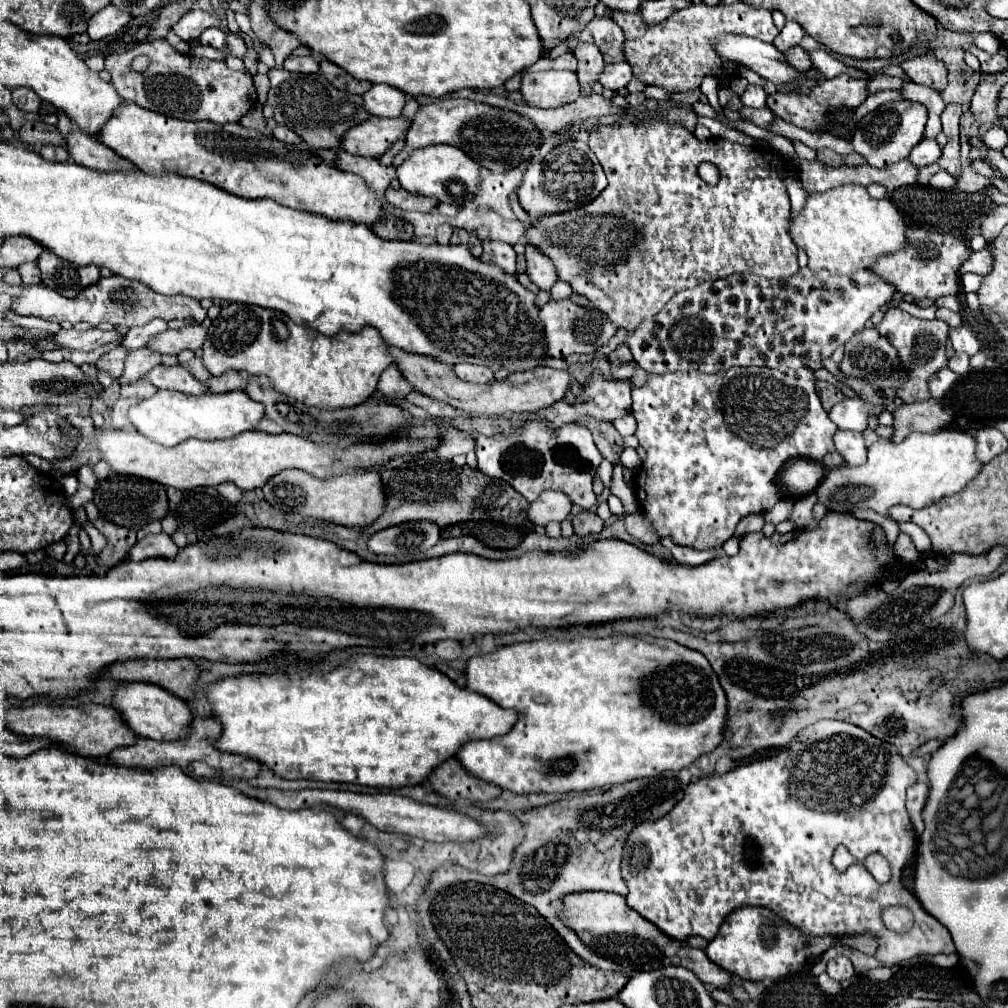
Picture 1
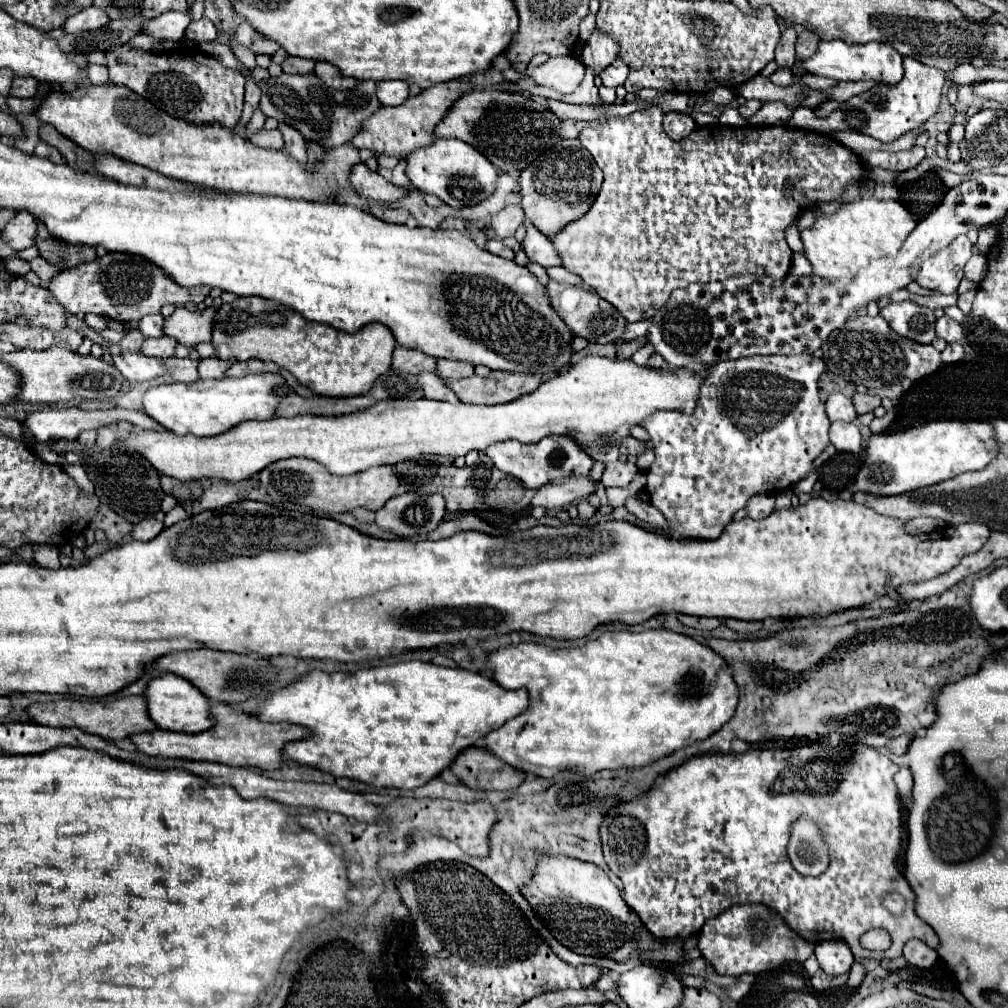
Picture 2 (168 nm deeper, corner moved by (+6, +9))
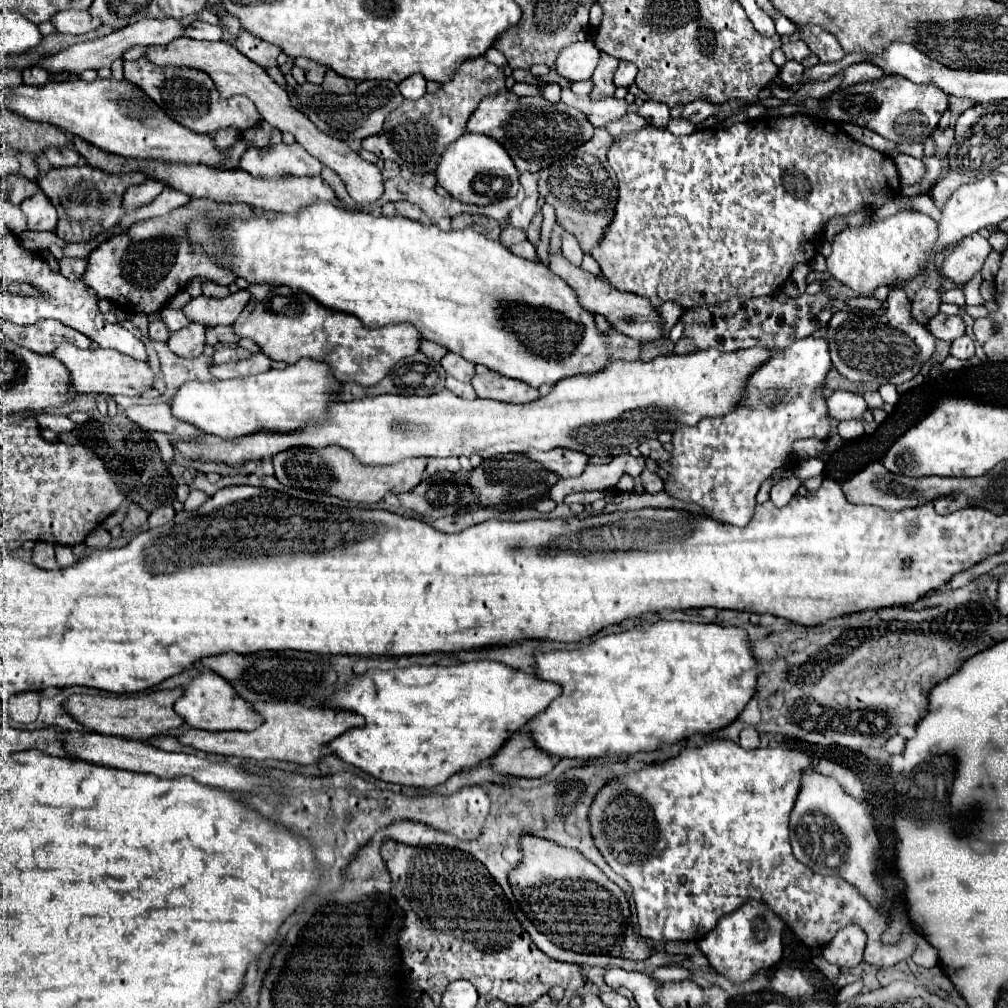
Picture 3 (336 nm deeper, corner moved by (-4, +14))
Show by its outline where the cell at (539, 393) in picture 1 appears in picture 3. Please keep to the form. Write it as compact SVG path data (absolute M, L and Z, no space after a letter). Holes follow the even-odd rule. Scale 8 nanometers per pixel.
M486 372L486 374L476 374L472 378L472 386L478 394L478 398L490 398L498 402L510 402L510 404L526 404L536 398L540 398L538 390L514 380L506 378L498 372Z

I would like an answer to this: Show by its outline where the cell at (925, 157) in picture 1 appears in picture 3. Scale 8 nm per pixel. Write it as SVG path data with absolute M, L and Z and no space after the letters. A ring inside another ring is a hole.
M898 154L894 158L894 164L898 168L900 174L900 182L902 186L916 186L922 182L922 178L926 176L926 166L922 160L912 158L908 154Z

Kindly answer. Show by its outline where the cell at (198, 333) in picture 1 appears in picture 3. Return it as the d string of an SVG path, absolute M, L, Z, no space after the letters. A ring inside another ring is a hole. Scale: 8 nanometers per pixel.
M236 290L226 298L210 298L200 294L192 298L182 310L192 322L198 322L204 326L234 324L234 320L250 300L252 300L252 294L248 290Z

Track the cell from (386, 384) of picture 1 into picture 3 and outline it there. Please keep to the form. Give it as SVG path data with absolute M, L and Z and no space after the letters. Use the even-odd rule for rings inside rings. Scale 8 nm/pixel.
M422 340L422 344L420 344L420 350L428 356L428 358L432 358L432 360L436 360L436 362L440 362L440 358L448 352L444 346L440 346L440 344L434 344L434 342L430 342L430 340Z

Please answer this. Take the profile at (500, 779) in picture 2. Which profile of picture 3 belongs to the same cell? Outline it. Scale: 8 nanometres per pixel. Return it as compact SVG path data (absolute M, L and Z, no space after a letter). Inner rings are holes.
M526 730L514 734L492 758L494 770L524 778L542 778L554 768L550 754L540 750Z

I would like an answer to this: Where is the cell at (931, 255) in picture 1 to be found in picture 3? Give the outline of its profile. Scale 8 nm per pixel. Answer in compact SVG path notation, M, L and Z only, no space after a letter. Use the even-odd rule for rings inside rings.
M980 234L966 236L960 246L944 260L942 274L944 278L950 278L956 284L966 284L974 278L976 272L980 272L984 260L990 254L990 244Z

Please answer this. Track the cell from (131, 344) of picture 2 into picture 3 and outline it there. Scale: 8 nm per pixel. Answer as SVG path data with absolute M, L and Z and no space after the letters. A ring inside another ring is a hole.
M152 320L150 322L150 328L148 328L148 336L152 340L158 340L158 342L166 342L170 338L170 330L166 328L166 324L162 320Z

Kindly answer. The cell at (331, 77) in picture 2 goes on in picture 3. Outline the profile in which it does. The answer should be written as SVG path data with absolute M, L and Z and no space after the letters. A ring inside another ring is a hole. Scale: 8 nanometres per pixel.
M328 70L328 72L326 72L326 78L324 78L324 82L322 82L322 88L324 88L326 92L334 92L334 94L352 94L354 88L356 88L356 80L338 76L336 72Z

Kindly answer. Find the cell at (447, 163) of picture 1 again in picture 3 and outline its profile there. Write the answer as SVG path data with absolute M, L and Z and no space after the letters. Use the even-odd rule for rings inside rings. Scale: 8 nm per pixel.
M472 132L462 134L454 144L448 146L436 170L438 184L444 186L450 192L450 196L458 198L464 204L478 204L478 206L486 206L486 204L516 196L520 188L518 176L520 174L512 158L494 138L472 134Z

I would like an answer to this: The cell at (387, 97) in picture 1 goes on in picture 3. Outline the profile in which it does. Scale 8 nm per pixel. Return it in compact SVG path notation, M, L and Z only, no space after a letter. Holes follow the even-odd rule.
M414 74L406 80L402 80L398 86L406 100L418 100L426 94L426 78L422 78L422 74Z

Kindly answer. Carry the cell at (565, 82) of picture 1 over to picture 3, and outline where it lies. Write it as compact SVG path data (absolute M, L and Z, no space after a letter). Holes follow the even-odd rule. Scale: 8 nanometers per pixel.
M574 42L560 50L556 60L556 70L570 82L590 80L592 72L598 66L600 50L592 42Z

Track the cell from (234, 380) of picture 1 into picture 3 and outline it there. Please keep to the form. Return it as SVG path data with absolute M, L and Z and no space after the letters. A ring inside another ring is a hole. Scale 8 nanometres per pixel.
M218 348L212 358L214 358L216 364L224 364L224 362L230 362L230 360L238 360L236 348Z

